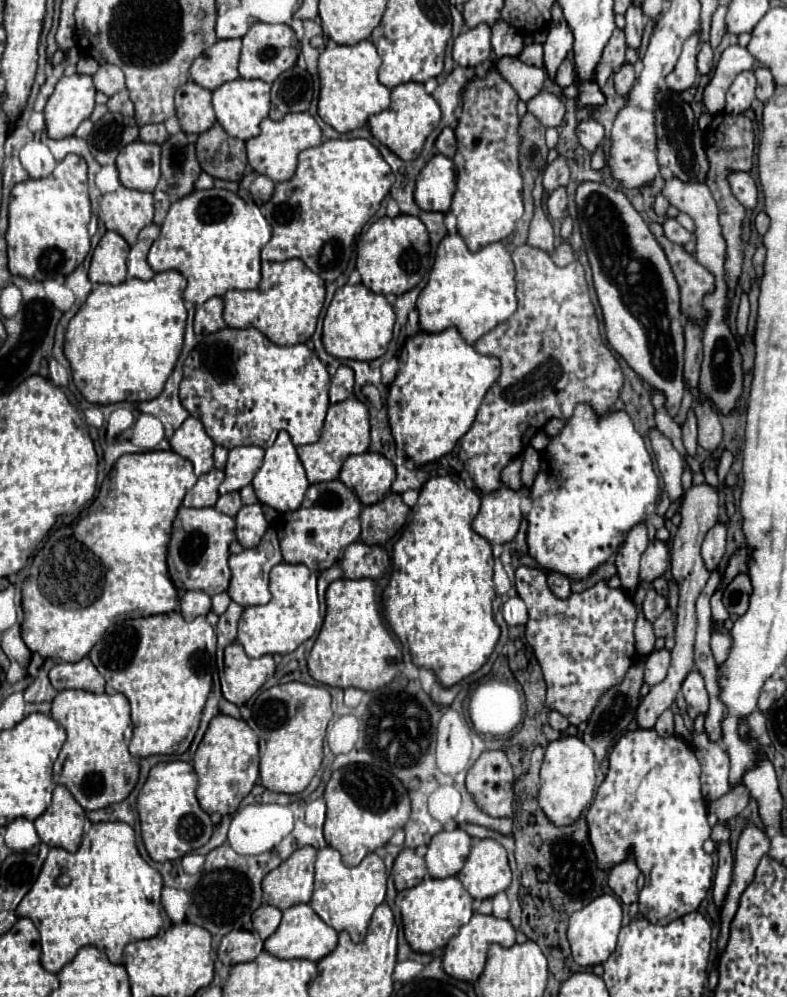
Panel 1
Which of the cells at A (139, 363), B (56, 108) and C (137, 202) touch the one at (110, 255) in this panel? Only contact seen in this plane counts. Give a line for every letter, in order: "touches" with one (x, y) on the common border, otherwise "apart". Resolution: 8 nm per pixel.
A: touches (109, 283)
B: apart
C: touches (121, 236)

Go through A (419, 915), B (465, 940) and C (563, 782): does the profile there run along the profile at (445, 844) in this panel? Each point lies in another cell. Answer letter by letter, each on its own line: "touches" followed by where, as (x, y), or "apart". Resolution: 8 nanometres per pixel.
A: touches (440, 878)
B: apart
C: apart

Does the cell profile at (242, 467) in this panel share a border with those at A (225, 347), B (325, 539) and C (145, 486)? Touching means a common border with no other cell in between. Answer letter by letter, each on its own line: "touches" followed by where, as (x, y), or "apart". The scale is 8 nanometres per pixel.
A: touches (248, 445)
B: apart
C: apart

